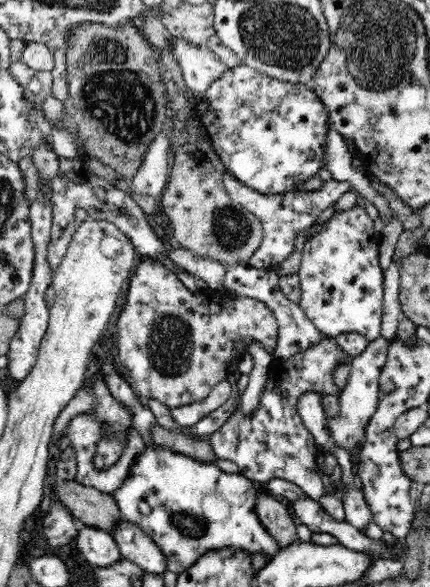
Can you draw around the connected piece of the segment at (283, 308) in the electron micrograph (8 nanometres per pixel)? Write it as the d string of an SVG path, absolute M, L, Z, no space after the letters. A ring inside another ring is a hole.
M250 265L228 266L228 269L226 269L226 277L224 277L224 294L235 291L237 296L256 298L264 302L266 306L274 312L279 330L277 335L277 346L273 351L273 355L285 360L292 354L298 353L298 351L304 350L313 344L317 344L319 339L324 338L325 335L318 330L312 323L312 320L308 319L306 312L304 312L297 303L290 301L290 299L282 293L279 285L280 279L281 277L272 269L257 269Z

